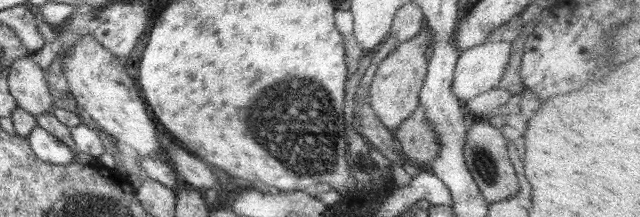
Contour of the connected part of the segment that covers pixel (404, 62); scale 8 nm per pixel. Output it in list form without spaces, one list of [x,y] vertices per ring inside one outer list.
[[[422,30],[412,39],[401,42],[392,52],[388,53],[376,68],[370,84],[369,105],[382,121],[382,124],[391,131],[410,118],[419,104],[419,92],[422,88],[428,64],[428,50],[431,43],[431,30]]]

